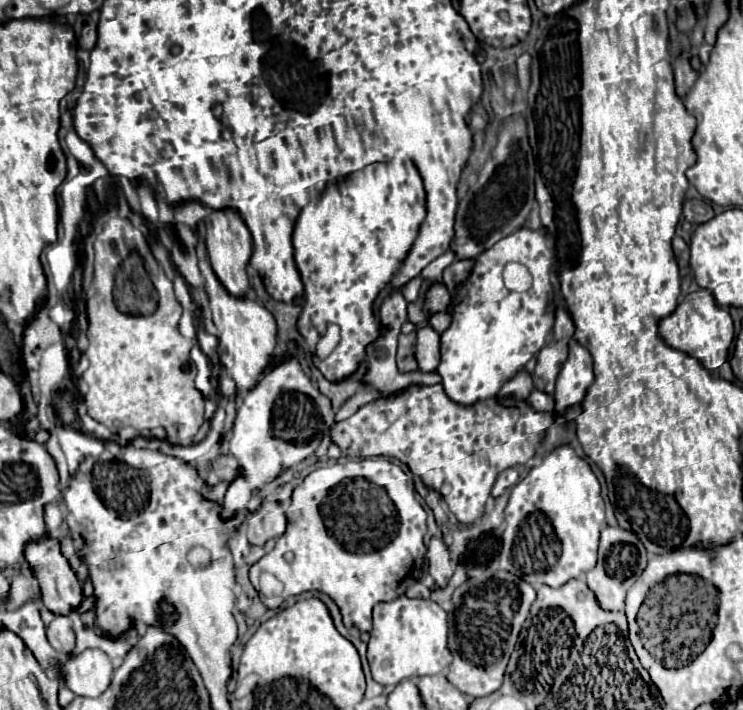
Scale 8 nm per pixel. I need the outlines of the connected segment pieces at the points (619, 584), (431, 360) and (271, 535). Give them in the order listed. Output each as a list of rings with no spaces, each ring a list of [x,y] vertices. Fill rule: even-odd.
[[[604,526],[600,534],[600,550],[598,550],[598,564],[586,574],[588,588],[594,592],[598,604],[604,610],[622,612],[624,610],[624,598],[628,588],[636,582],[636,578],[646,568],[646,548],[644,544],[632,534],[630,530],[622,530],[620,526]]]
[[[430,326],[416,330],[416,362],[422,372],[432,372],[440,364],[440,334]]]
[[[266,500],[256,512],[248,516],[248,542],[254,546],[264,546],[268,540],[274,540],[286,530],[286,516],[278,502]]]

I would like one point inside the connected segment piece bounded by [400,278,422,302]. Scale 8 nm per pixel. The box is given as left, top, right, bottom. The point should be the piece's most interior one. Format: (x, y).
(410, 291)

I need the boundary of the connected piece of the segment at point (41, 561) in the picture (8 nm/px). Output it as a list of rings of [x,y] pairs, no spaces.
[[[46,534],[40,540],[32,540],[24,548],[24,558],[32,570],[32,576],[40,584],[40,594],[42,594],[42,604],[52,610],[54,614],[70,614],[74,608],[82,602],[82,586],[76,580],[76,574],[72,572],[68,560],[60,552],[60,540],[52,538]]]

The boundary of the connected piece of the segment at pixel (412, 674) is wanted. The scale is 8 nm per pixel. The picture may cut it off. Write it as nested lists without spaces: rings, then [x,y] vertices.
[[[400,596],[392,602],[378,602],[372,612],[374,626],[368,640],[368,666],[372,678],[382,686],[394,686],[404,678],[420,678],[430,674],[444,672],[452,654],[446,648],[448,636],[448,618],[446,612],[428,600],[412,600],[408,596]]]

